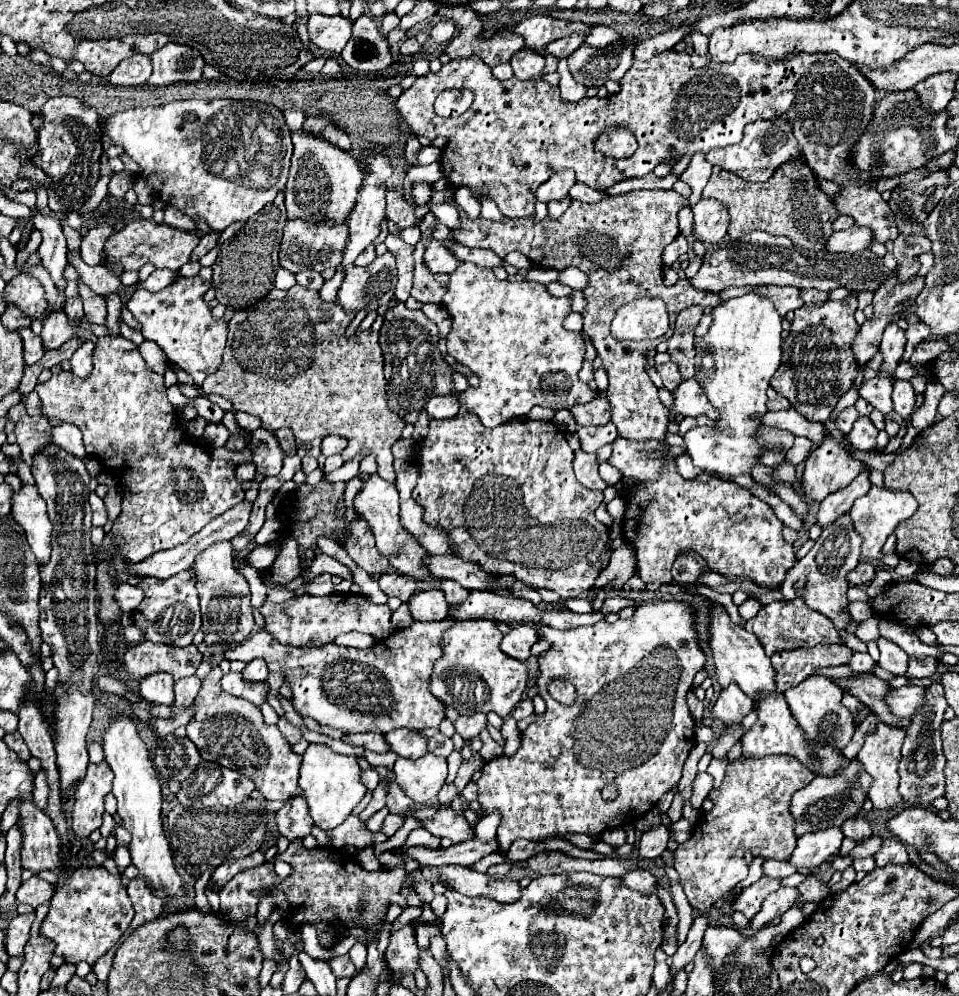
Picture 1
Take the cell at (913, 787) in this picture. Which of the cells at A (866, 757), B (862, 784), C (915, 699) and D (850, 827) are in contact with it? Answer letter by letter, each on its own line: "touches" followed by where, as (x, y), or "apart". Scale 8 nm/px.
A: touches (898, 766)
B: apart
C: touches (922, 705)
D: apart

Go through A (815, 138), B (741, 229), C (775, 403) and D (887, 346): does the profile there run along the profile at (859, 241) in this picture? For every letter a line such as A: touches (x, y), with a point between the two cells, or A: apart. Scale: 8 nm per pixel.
A: touches (867, 229)
B: touches (826, 241)
C: apart
D: apart

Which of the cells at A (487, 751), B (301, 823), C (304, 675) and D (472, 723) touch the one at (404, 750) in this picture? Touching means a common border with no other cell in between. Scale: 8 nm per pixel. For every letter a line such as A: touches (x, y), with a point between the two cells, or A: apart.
A: apart
B: apart
C: touches (404, 728)
D: apart

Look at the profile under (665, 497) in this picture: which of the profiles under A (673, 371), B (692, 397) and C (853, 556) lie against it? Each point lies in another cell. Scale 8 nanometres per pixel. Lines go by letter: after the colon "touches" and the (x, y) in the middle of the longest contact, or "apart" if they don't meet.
A: apart
B: apart
C: touches (786, 572)

